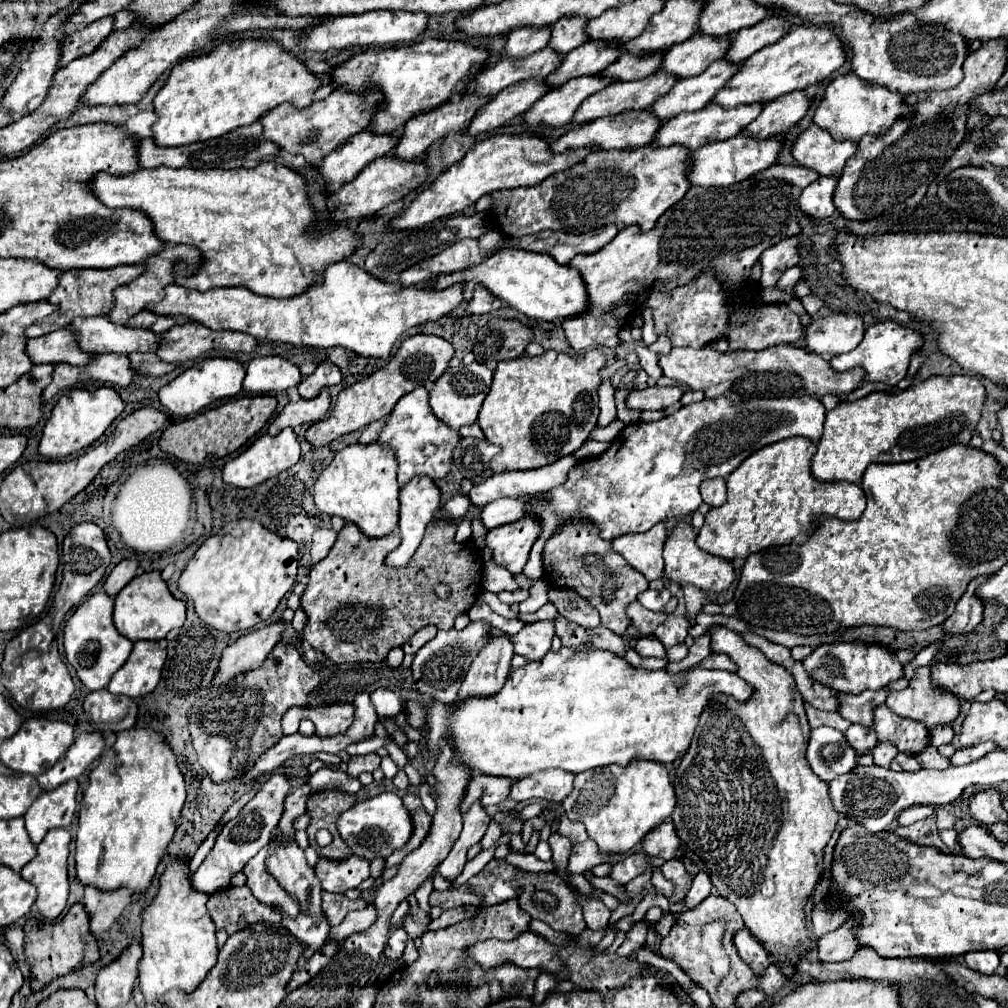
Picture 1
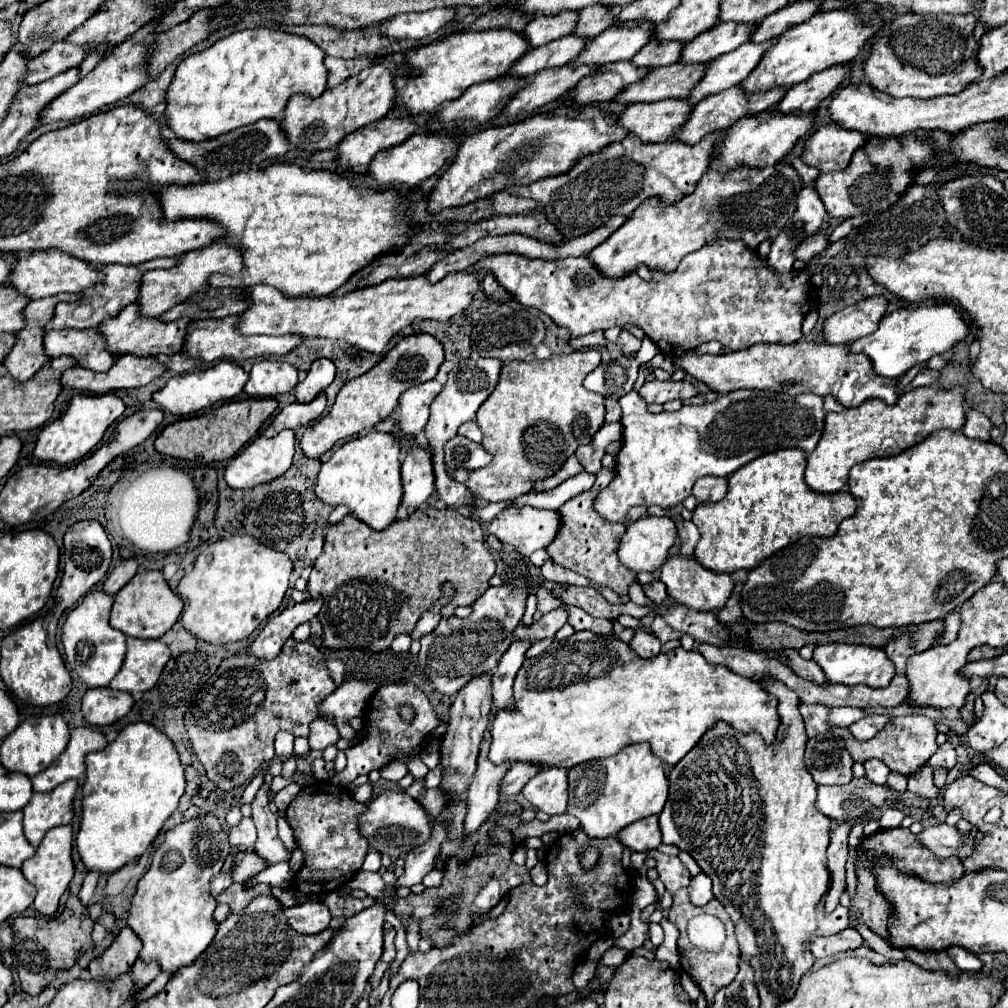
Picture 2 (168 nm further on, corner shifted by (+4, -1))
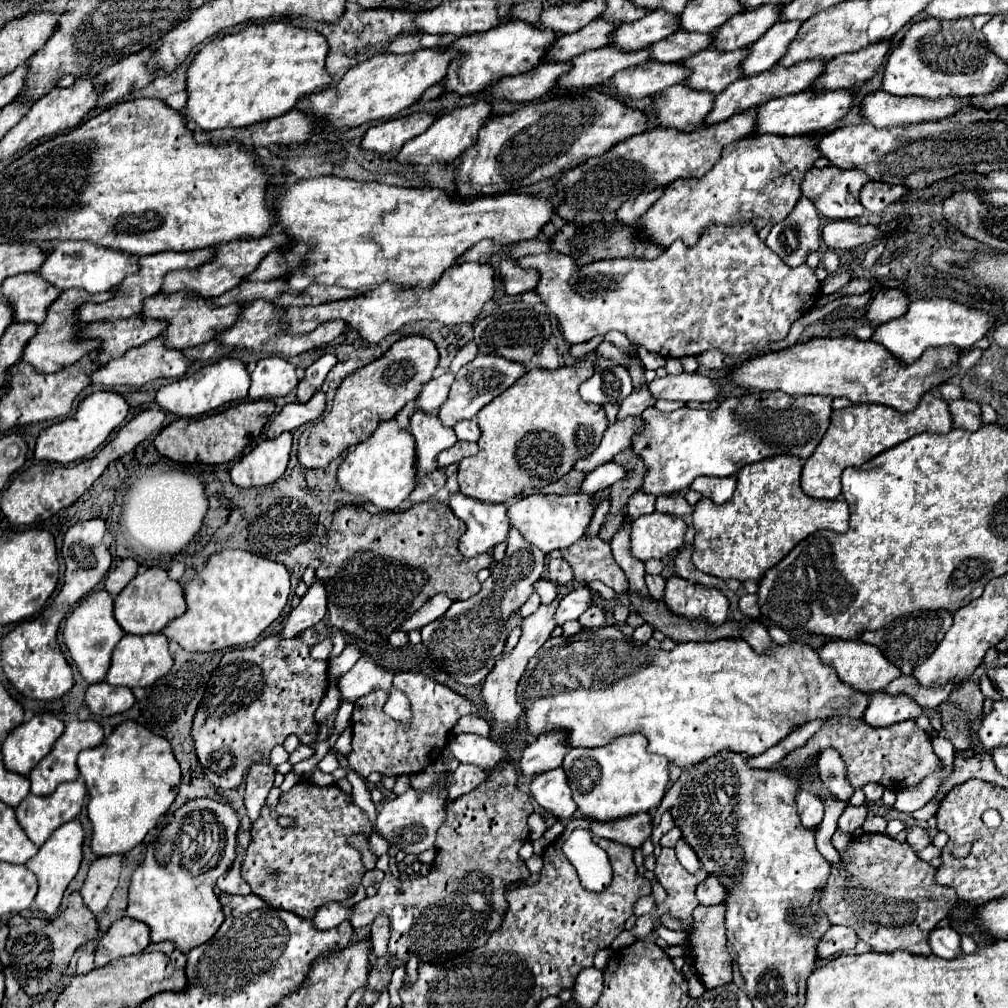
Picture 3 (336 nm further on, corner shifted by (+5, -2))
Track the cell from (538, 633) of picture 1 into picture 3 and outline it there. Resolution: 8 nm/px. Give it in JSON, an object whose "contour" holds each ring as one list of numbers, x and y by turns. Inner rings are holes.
{"contour":[[590,587,572,589,568,595,564,595,564,599,560,601,560,607,556,611,558,625,562,625,568,619,578,619,592,605,594,605,594,601,592,601]]}

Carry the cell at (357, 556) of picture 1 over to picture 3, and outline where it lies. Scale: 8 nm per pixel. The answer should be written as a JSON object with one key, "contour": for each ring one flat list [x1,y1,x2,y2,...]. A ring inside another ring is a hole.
{"contour":[[438,501,416,503,406,511,390,515,372,515,368,511,358,511,358,505,342,505,328,527,326,553,320,559,316,577,324,581,328,591,328,613,330,625,344,633,354,635,356,639,366,639,374,643,386,639,396,631,412,613,416,613,426,599,444,591,454,601,470,599,480,591,478,571,492,565,490,555,480,555,476,559,466,559,458,551,458,539,466,531,464,521,460,521,448,505]]}

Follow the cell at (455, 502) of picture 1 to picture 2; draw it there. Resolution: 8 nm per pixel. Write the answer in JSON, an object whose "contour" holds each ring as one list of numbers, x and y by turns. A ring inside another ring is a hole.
{"contour":[[581,350,571,354,555,354,547,360,523,360,523,362,507,362,501,368,501,378,489,394,489,398,481,404,477,412,477,426,483,432,481,446,493,454,493,460,489,466,473,470,469,474,469,480,465,482,467,490,473,496,479,496,489,502,501,502,511,500,513,496,525,494,531,488,533,480,547,478,555,474,563,462,573,456,577,446,589,444,593,434,603,426,605,418,605,406,601,394,593,394,583,386,585,376,589,370,601,364,601,352,599,350]]}

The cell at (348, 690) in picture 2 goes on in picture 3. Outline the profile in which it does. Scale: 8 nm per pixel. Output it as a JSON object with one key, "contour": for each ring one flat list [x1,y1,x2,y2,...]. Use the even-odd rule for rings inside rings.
{"contour":[[362,655,356,665,338,679,338,687,342,699,356,701,362,695,374,689,390,689,392,687,392,673,380,665,376,665,368,655]]}

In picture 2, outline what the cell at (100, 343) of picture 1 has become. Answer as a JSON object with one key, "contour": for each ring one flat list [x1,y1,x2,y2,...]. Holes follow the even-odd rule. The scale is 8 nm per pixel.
{"contour":[[129,304,117,318,109,318,109,322,101,322,97,326,97,332,105,338,105,350,109,354,121,356,121,354,135,354,135,356,157,356,157,354,177,354,185,342,185,326,189,320,181,318,177,322,159,322,157,318,143,318,139,316,139,306]]}

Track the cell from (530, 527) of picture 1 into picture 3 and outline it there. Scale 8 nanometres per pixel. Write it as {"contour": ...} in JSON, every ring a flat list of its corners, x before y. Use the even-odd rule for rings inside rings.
{"contour":[[536,493,524,499,516,499,508,507,508,517,510,525,516,527,528,543,536,545,544,553,552,553,556,549,566,549,572,543,576,543,590,525,594,511,596,507,592,503,592,495,588,493,566,493,566,495]]}

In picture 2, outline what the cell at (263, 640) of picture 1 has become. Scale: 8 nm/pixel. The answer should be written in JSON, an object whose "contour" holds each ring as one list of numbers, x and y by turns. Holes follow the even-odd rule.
{"contour":[[321,598,305,600,293,608,285,608,281,614,271,616,269,622,259,630,257,638,249,644,247,654,261,660,273,660,281,652,285,640,293,634,295,626,313,620,321,610,321,604]]}

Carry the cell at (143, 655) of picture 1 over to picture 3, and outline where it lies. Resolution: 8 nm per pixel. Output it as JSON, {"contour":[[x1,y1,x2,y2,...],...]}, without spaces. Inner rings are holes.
{"contour":[[162,633,152,635,124,635,112,653,112,665,106,675,110,685,124,685,124,687,148,687,156,679,164,677,172,667,172,657,168,651,168,639]]}

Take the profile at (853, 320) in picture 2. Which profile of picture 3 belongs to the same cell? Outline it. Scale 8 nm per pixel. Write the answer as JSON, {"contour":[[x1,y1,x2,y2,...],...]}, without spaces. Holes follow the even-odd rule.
{"contour":[[880,289,876,293,876,297,870,301,870,309,866,313,866,321,870,325,882,325,888,323,900,315,904,315,904,311,908,311,908,293,902,289]]}

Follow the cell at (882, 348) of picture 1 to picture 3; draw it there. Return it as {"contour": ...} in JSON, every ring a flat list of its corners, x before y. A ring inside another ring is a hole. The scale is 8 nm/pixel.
{"contour":[[932,297,932,299,920,299,910,305,908,313,892,319,892,323,884,323,876,329,874,341,884,345,892,355,896,355,904,363,912,363,918,359,928,347,940,347,940,345,956,345,960,349,970,349,976,345,988,329,996,323,996,317,980,311,966,307,962,303,954,303,944,297]]}

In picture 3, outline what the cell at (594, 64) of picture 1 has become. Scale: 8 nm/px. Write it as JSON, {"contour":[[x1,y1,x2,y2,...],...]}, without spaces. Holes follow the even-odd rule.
{"contour":[[656,9,634,23,622,23,612,37,612,43,618,45,622,51,638,51,676,33,678,29,678,15]]}

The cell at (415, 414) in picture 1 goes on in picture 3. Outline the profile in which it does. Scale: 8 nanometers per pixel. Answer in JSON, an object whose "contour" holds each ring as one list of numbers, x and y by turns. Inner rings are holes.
{"contour":[[444,373,442,377,428,381,422,387,422,393,418,395,418,407,426,413,438,411,438,407,444,403,444,399,448,399,452,381,454,381,454,373]]}

